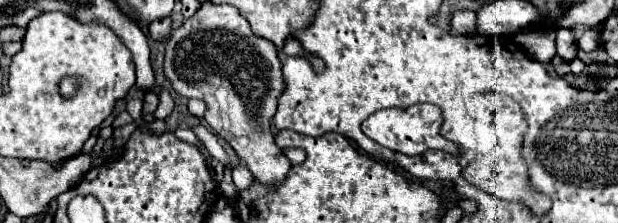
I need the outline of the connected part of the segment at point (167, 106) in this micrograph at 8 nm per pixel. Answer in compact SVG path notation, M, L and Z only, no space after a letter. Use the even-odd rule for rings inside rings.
M159 88L159 106L155 110L155 118L165 120L173 112L173 106L175 106L175 102L173 102L171 92L167 88Z

